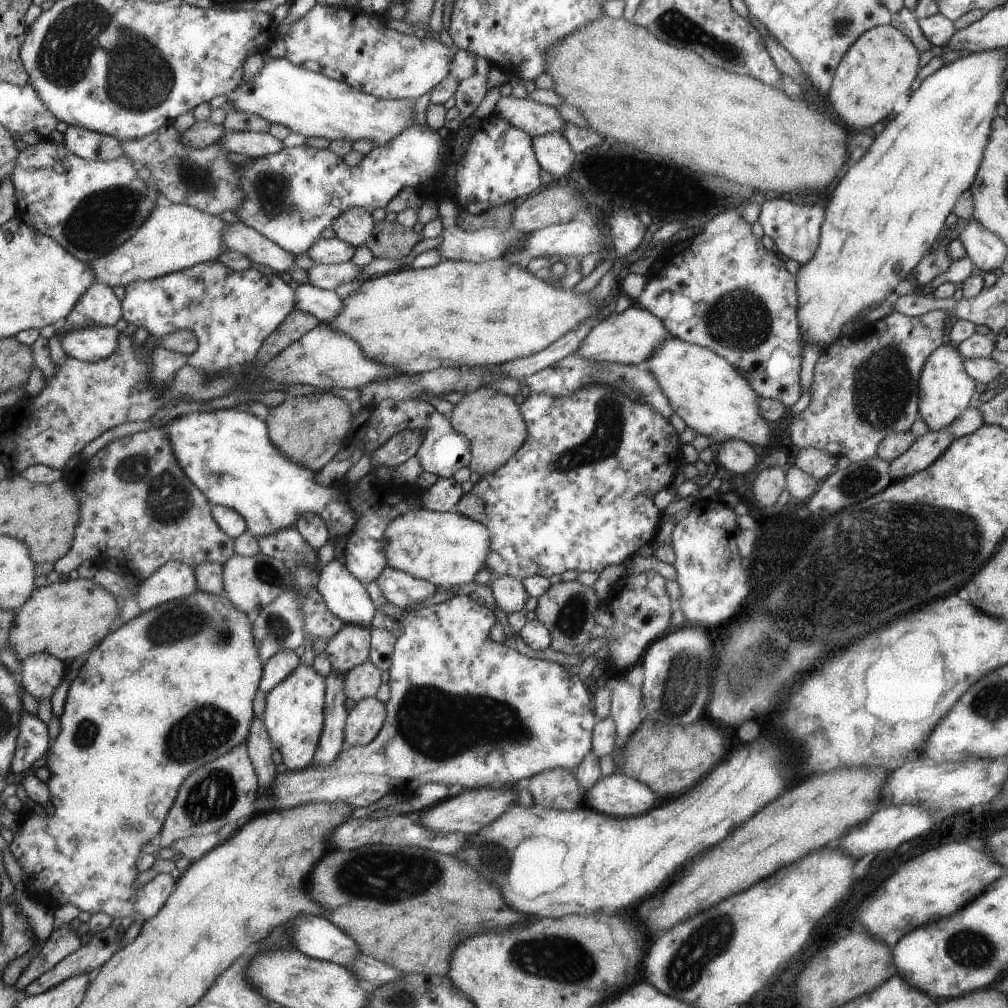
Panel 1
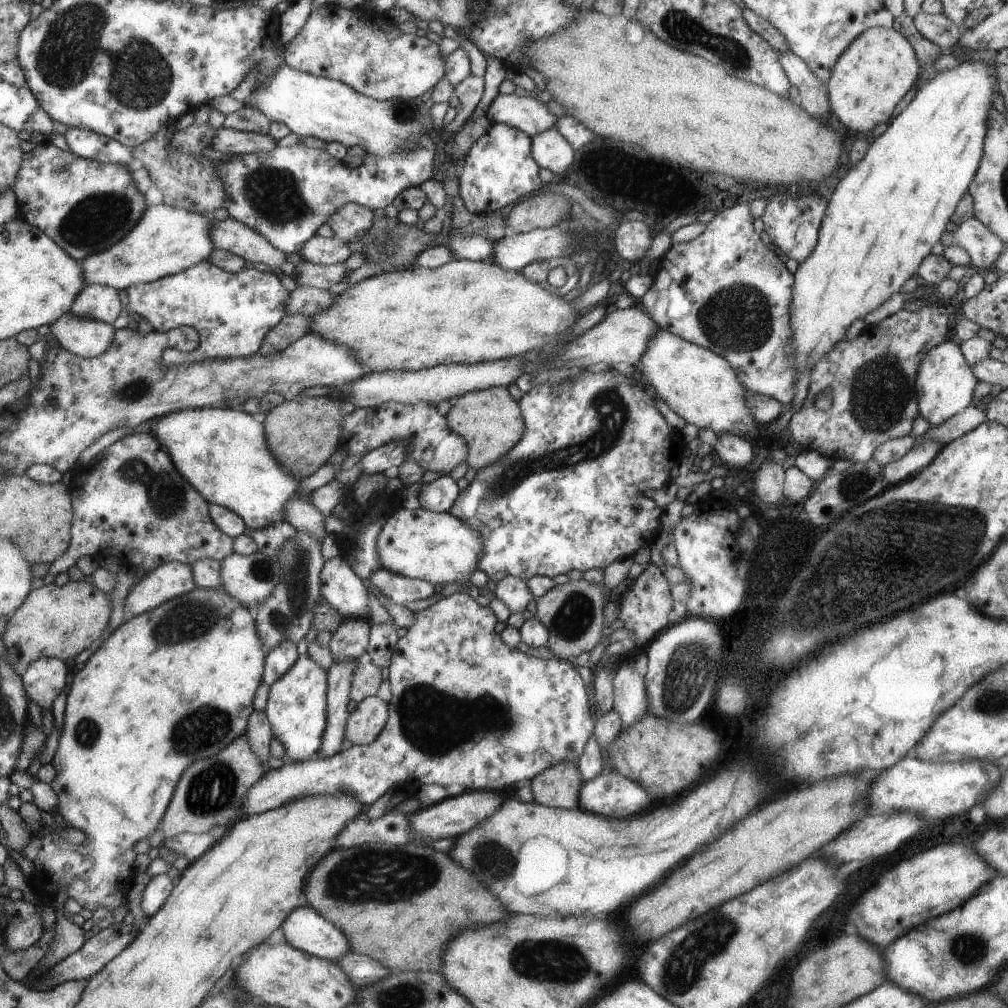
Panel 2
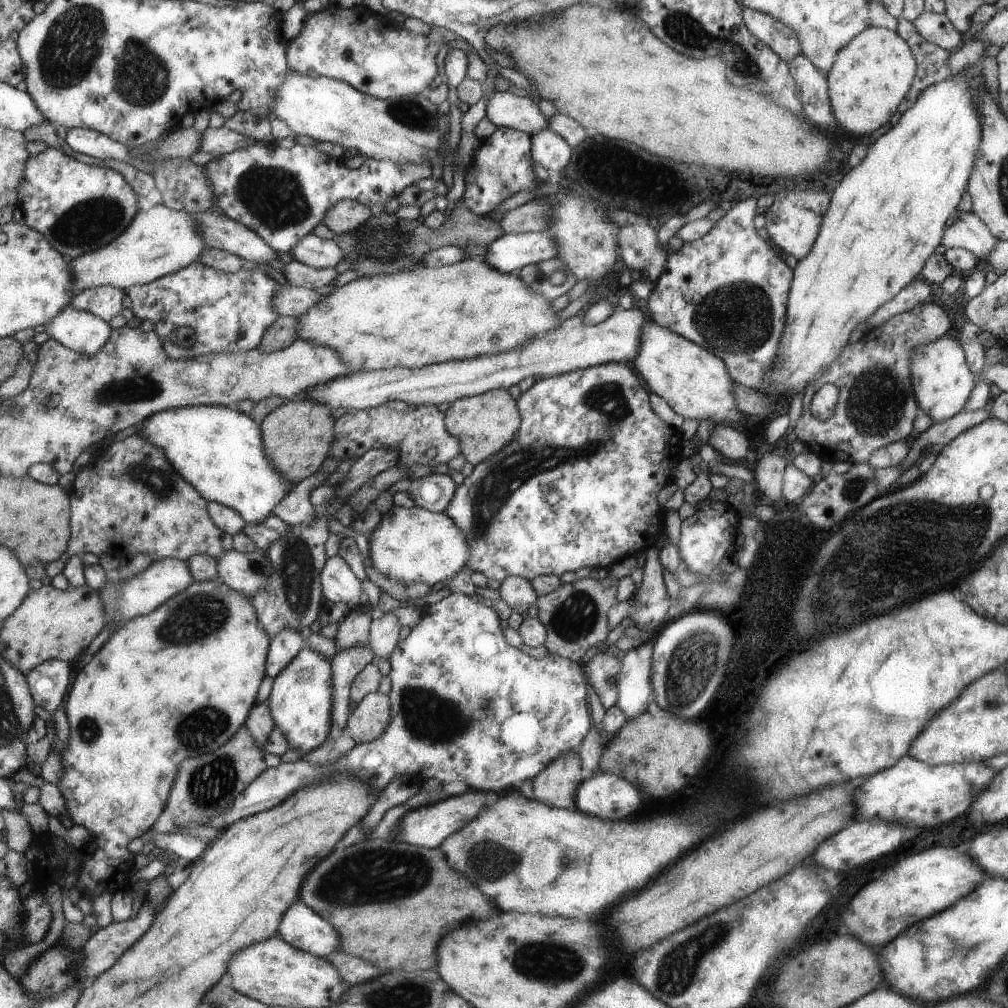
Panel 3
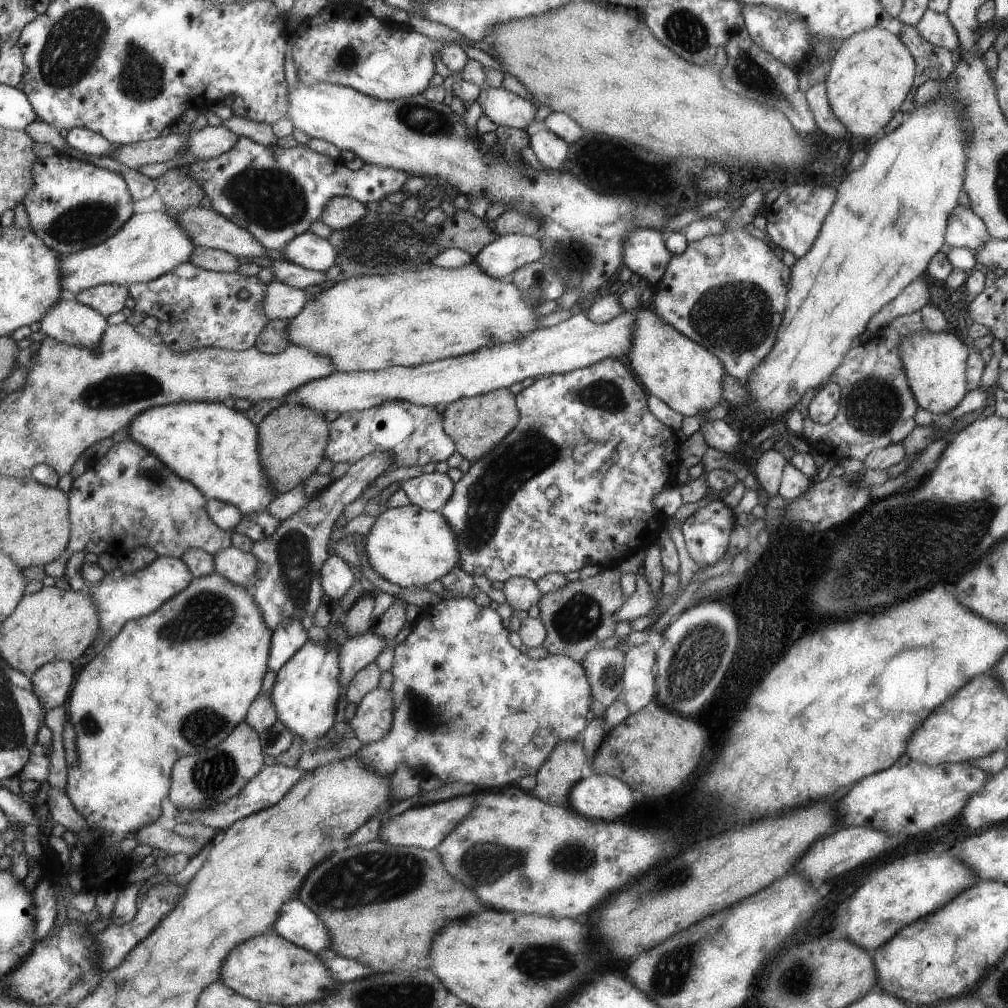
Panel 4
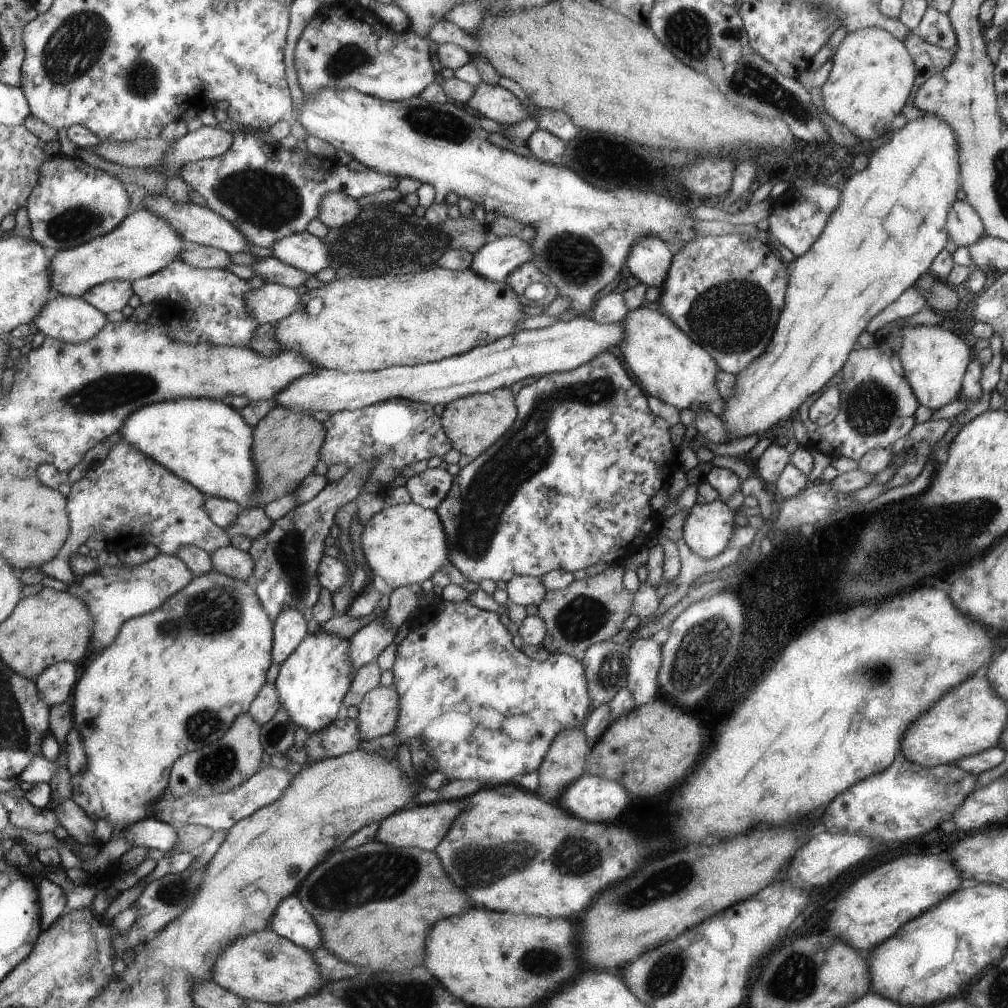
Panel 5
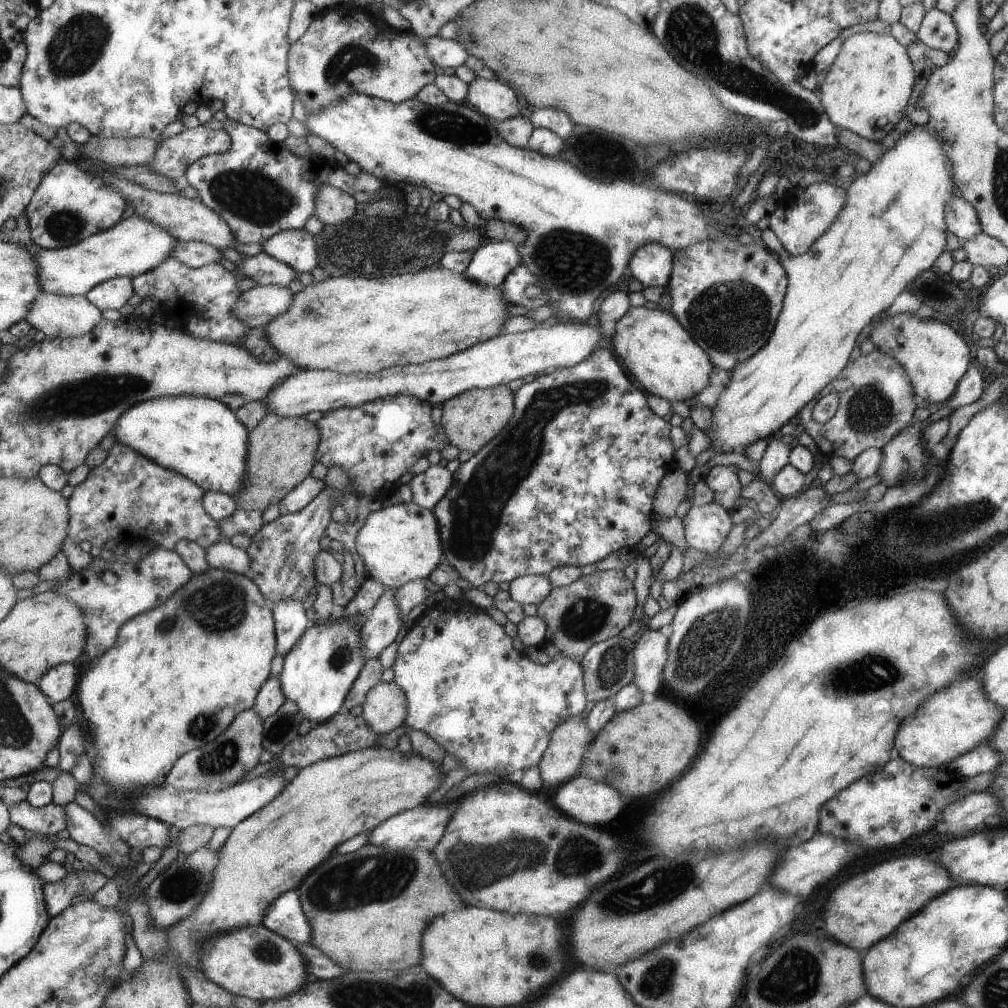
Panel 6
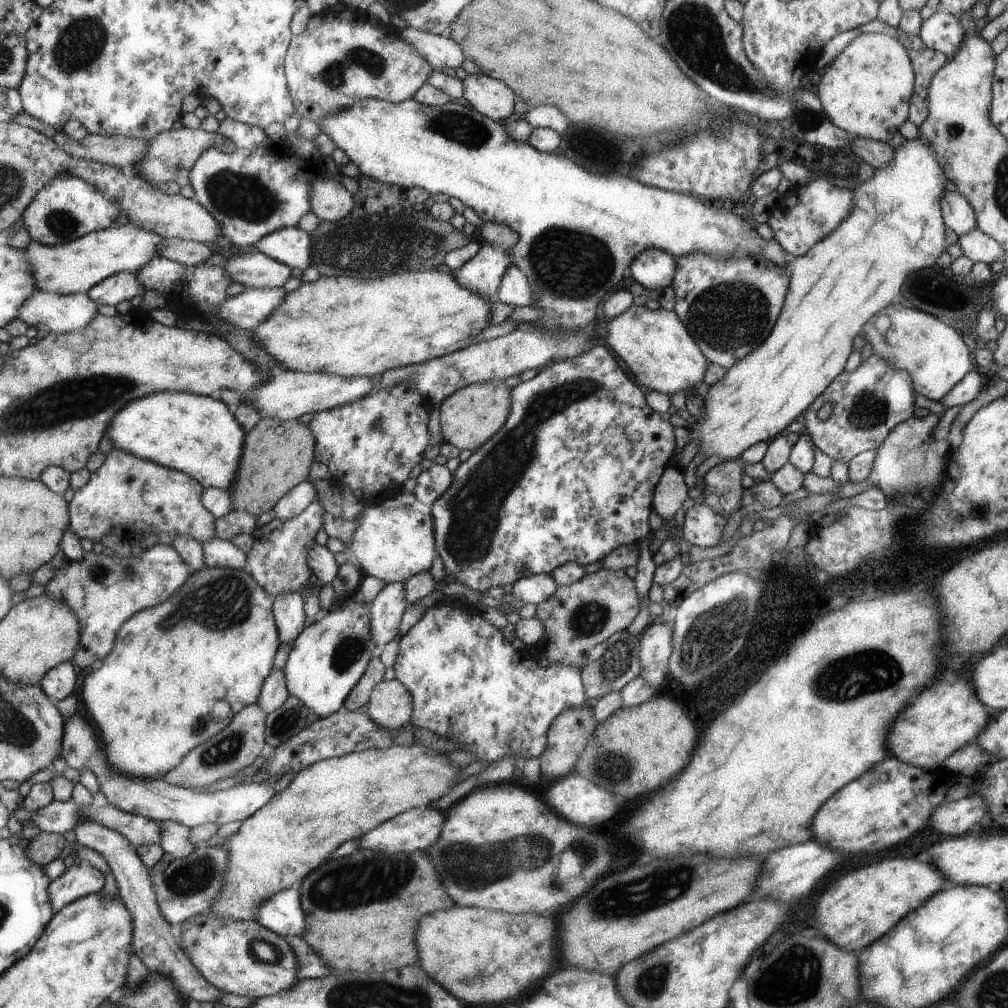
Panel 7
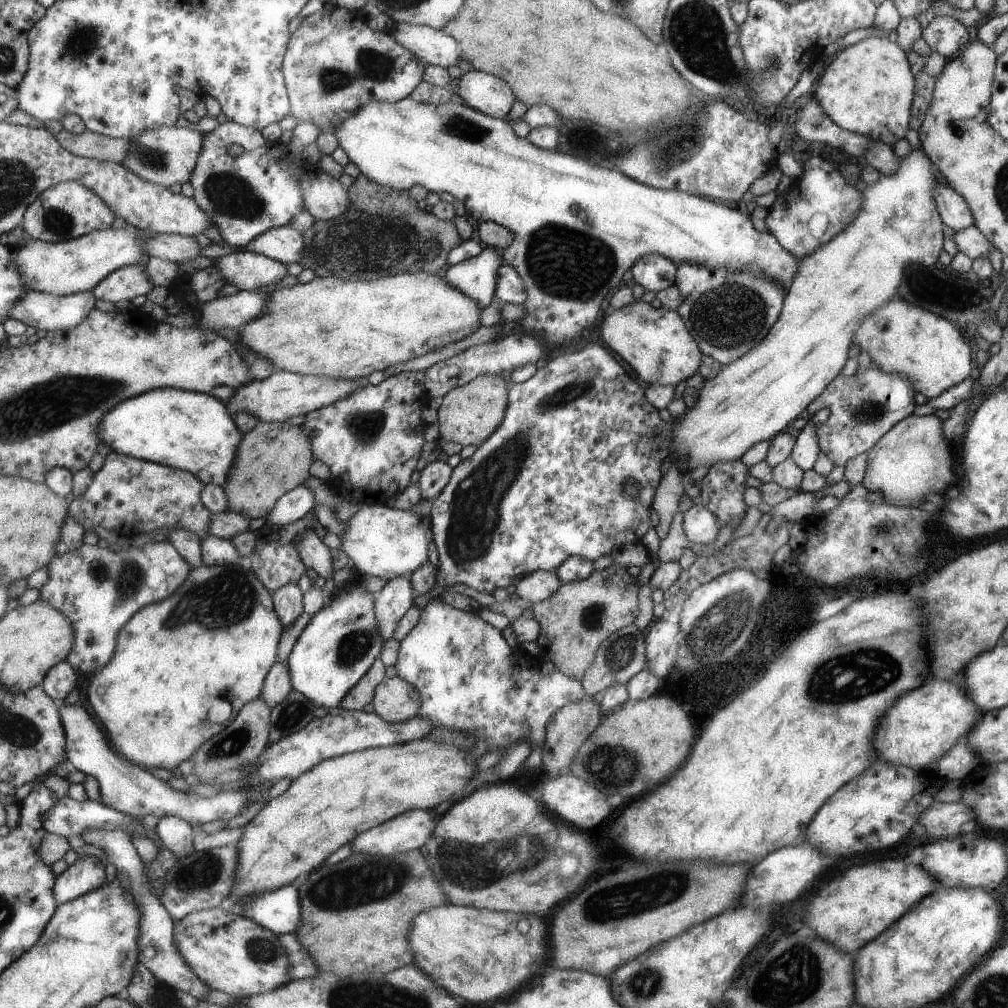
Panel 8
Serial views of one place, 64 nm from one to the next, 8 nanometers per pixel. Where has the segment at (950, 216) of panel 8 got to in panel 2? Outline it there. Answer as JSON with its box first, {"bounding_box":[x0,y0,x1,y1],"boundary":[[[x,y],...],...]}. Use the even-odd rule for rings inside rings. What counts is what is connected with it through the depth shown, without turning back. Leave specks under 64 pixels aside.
{"bounding_box":[942,217,1005,268],"boundary":[[[974,217],[963,220],[957,225],[955,224],[952,231],[948,233],[946,237],[942,238],[942,242],[944,247],[946,247],[947,244],[957,244],[957,246],[961,246],[961,248],[969,254],[970,265],[978,268],[993,267],[995,258],[997,258],[997,256],[1001,254],[1001,250],[1005,248],[1005,244],[1001,242],[995,234],[989,232],[989,230]]]}

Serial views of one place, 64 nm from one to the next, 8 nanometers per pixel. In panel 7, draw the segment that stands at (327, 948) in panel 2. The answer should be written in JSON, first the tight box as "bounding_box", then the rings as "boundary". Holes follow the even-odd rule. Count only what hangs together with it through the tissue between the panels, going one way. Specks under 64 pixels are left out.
{"bounding_box":[254,888,305,938],"boundary":[[[287,888],[272,894],[263,906],[256,910],[254,920],[284,938],[302,938],[305,919],[297,890]]]}

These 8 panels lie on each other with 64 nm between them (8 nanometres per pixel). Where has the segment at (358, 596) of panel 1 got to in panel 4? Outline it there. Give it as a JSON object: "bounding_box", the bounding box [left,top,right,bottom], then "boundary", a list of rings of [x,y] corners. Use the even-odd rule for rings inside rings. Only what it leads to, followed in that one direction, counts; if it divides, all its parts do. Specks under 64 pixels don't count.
{"bounding_box":[320,555,353,600],"boundary":[[[338,555],[328,556],[320,568],[320,585],[324,593],[332,600],[343,596],[353,587],[353,572]]]}

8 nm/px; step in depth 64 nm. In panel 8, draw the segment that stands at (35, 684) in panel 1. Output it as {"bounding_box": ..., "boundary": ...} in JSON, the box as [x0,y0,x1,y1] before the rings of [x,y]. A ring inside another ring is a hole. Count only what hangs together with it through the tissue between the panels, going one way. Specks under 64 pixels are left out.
{"bounding_box":[42,660,79,703],"boundary":[[[65,660],[49,669],[42,685],[49,696],[61,703],[76,689],[77,682],[79,682],[77,671]]]}

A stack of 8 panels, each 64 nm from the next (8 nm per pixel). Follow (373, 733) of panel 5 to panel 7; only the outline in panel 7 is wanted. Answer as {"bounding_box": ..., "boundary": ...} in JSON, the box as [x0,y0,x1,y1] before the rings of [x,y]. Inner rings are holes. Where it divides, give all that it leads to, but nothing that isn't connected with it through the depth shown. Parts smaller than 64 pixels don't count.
{"bounding_box":[366,679,412,729],"boundary":[[[397,679],[384,680],[372,689],[366,713],[378,727],[396,729],[412,716],[412,695]]]}

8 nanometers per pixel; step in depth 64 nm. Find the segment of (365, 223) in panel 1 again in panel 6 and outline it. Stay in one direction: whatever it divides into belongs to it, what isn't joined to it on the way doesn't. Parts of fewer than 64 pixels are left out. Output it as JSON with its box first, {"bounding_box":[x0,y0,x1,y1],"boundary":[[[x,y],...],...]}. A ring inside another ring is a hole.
{"bounding_box":[313,185,357,225],"boundary":[[[321,185],[315,194],[315,210],[313,214],[323,225],[332,225],[347,221],[356,212],[357,203],[351,194],[334,187]]]}

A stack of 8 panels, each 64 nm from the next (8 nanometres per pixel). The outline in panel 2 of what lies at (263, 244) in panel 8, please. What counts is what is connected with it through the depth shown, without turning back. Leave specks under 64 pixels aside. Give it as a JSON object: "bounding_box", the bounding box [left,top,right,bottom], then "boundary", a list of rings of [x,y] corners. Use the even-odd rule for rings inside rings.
{"bounding_box":[299,234,350,266],"boundary":[[[315,234],[301,246],[299,256],[305,263],[330,266],[343,263],[350,254],[349,246],[336,237],[324,238]]]}

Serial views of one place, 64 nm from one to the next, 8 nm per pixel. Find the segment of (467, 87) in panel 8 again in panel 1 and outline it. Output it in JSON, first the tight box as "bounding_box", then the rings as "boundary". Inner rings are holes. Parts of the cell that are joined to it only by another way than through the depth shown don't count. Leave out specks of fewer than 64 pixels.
{"bounding_box":[493,96,565,137],"boundary":[[[513,96],[500,97],[493,108],[496,118],[512,123],[519,130],[525,130],[533,137],[545,133],[565,130],[565,122],[559,112],[551,106],[538,104],[529,98],[517,99]]]}

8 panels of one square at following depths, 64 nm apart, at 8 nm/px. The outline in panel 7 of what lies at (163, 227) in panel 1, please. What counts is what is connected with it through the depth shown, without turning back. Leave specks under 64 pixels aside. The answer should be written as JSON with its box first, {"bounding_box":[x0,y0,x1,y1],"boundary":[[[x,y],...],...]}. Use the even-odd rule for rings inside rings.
{"bounding_box":[23,220,165,295],"boundary":[[[128,220],[124,225],[93,231],[65,244],[46,245],[31,240],[23,254],[34,274],[37,289],[60,295],[72,295],[88,293],[101,281],[121,271],[136,273],[157,257],[156,254],[165,246],[163,240],[164,236],[146,231]]]}

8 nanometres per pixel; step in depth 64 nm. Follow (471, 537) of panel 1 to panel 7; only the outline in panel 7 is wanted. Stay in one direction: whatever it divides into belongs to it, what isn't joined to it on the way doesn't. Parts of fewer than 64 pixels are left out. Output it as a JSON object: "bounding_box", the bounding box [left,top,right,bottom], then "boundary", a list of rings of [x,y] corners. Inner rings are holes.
{"bounding_box":[345,506,437,584],"boundary":[[[364,506],[354,519],[358,523],[345,548],[361,575],[371,575],[387,584],[405,582],[417,573],[429,570],[437,550],[434,522],[428,510],[417,506],[397,509]]]}

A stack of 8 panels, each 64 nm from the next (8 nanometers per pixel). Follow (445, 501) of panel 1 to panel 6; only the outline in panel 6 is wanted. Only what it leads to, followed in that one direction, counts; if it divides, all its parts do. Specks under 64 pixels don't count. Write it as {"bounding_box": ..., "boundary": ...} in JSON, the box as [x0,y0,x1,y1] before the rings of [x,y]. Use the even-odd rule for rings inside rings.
{"bounding_box":[408,465,452,509],"boundary":[[[431,465],[424,472],[414,475],[408,482],[412,501],[417,506],[431,509],[448,491],[452,483],[452,474],[445,466]]]}

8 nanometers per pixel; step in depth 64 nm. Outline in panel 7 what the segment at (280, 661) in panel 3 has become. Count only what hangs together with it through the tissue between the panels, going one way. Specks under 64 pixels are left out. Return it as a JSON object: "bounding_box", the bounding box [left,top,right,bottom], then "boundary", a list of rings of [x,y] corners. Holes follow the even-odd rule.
{"bounding_box":[272,591,304,643],"boundary":[[[297,591],[278,592],[272,599],[272,613],[281,643],[291,643],[304,627],[304,599]]]}

